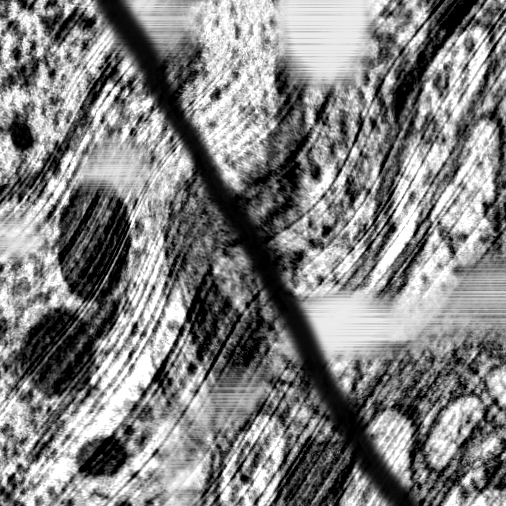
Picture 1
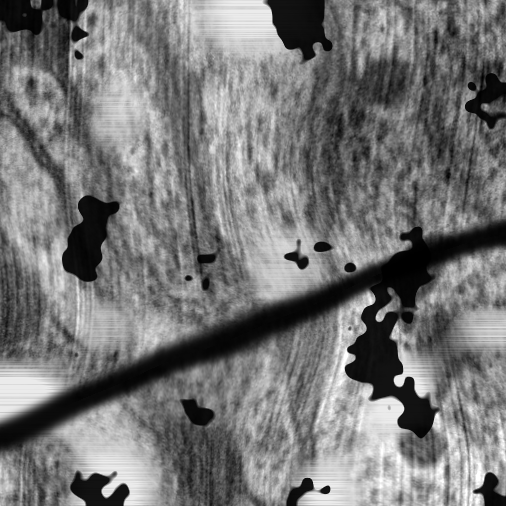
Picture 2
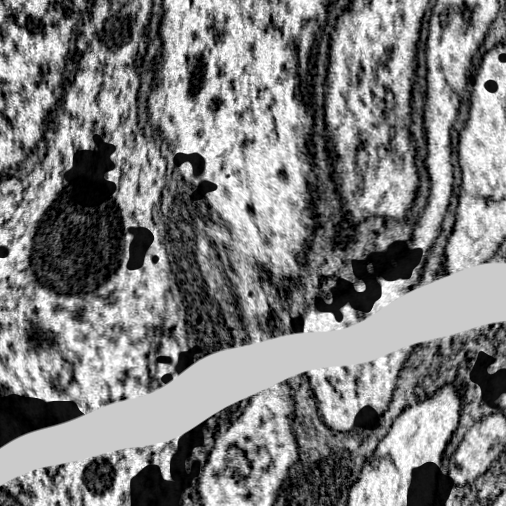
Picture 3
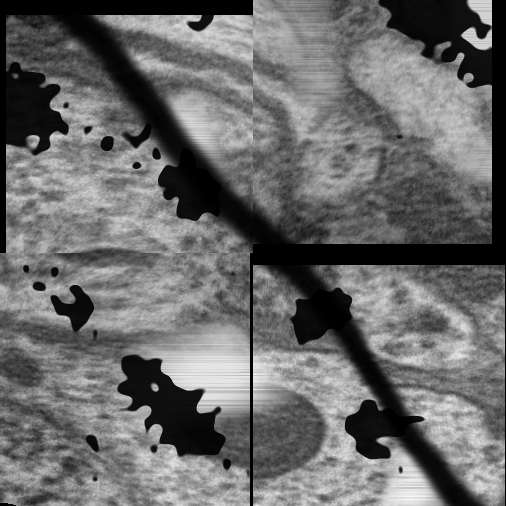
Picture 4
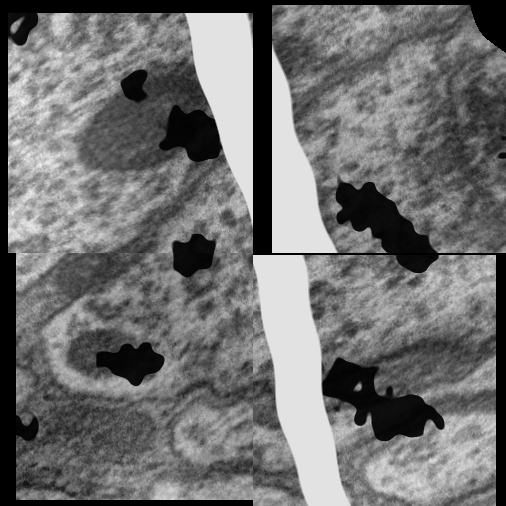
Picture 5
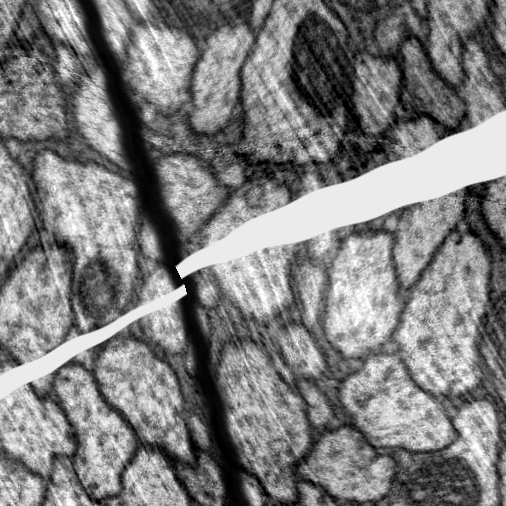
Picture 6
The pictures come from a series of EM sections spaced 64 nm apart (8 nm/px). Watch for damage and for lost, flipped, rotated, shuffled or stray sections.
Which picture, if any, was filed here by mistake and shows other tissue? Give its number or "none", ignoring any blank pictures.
6

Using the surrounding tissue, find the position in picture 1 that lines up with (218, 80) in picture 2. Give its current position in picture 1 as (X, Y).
(261, 72)

